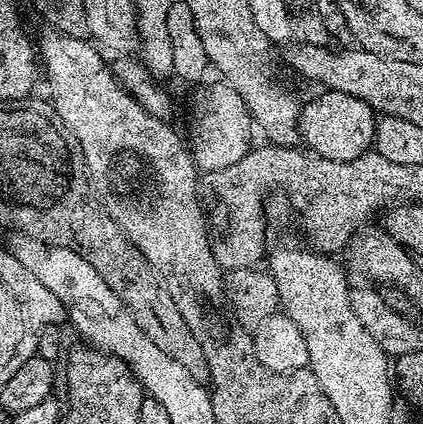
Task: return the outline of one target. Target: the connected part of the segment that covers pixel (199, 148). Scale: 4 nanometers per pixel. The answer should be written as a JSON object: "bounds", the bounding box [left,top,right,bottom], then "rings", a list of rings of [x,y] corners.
{"bounds":[188,81,252,173],"rings":[[[224,81],[217,82],[203,82],[201,85],[198,85],[203,85],[203,87],[195,89],[194,100],[190,103],[190,139],[188,135],[188,150],[194,156],[194,166],[202,173],[226,169],[228,166],[235,164],[236,161],[240,161],[252,148],[252,142],[250,142],[252,120],[248,113],[248,105],[244,105],[244,97],[240,97],[240,93],[236,93],[236,89],[232,89],[232,85],[228,85]]]}

